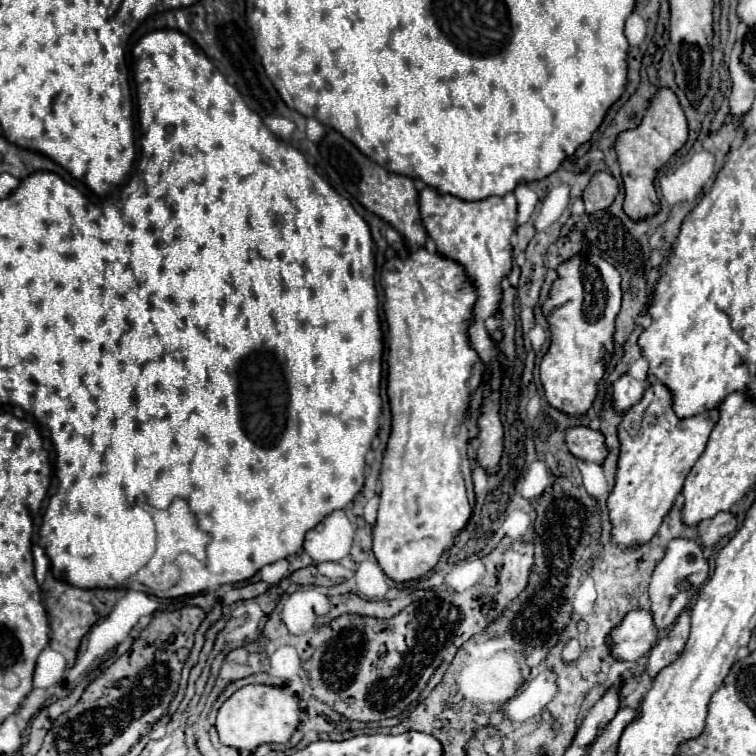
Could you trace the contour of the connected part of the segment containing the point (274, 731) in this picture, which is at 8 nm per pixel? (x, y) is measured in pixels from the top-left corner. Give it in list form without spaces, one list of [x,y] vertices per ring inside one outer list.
[[[250,684],[236,690],[220,706],[216,716],[216,730],[218,730],[220,742],[248,752],[256,750],[256,746],[264,742],[286,744],[292,732],[298,728],[298,724],[300,724],[300,706],[296,698],[286,694],[284,688],[266,686],[266,684]]]

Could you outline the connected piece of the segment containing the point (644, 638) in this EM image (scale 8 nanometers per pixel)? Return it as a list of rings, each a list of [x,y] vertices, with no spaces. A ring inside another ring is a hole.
[[[632,610],[608,632],[606,644],[614,660],[638,662],[642,654],[650,654],[658,638],[660,634],[654,630],[654,622],[650,622],[650,612]]]

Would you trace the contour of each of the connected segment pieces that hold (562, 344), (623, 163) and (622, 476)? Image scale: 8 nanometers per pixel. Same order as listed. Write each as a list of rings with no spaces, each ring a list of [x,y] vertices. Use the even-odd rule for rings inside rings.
[[[578,252],[558,266],[558,278],[554,280],[546,302],[542,304],[542,312],[546,314],[546,322],[550,328],[550,348],[540,362],[540,382],[544,388],[544,396],[554,408],[572,416],[582,416],[592,406],[596,398],[596,384],[604,374],[606,352],[612,350],[614,320],[620,312],[620,304],[620,274],[610,262],[606,262],[598,254]]]
[[[658,88],[656,94],[648,102],[648,110],[642,122],[636,128],[624,130],[618,134],[614,148],[618,154],[618,164],[620,164],[622,180],[624,180],[624,194],[626,194],[624,210],[626,214],[630,214],[630,218],[646,218],[658,212],[654,176],[668,162],[668,158],[684,146],[686,138],[688,138],[686,116],[680,108],[676,94],[670,88]]]
[[[658,382],[648,386],[642,400],[622,416],[618,424],[620,456],[616,484],[606,498],[612,544],[638,548],[658,532],[674,498],[682,490],[690,466],[694,466],[698,454],[702,454],[702,446],[706,446],[714,422],[718,422],[718,408],[680,420],[674,410],[670,410],[670,392]]]

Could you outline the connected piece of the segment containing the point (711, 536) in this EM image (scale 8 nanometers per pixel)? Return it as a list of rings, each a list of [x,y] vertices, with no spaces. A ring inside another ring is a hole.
[[[720,512],[710,520],[710,526],[698,534],[698,540],[702,544],[704,550],[708,550],[710,546],[714,546],[720,538],[724,538],[726,534],[732,534],[736,530],[736,518],[730,512]]]

